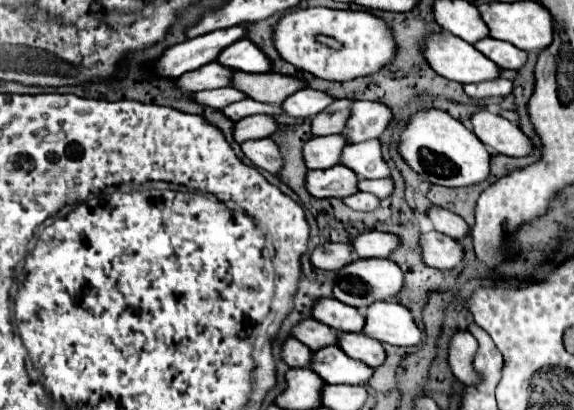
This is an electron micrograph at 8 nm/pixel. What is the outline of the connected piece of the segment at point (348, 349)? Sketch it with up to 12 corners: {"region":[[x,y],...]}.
{"region":[[339,333],[339,349],[371,367],[385,363],[383,345],[361,333]]}

